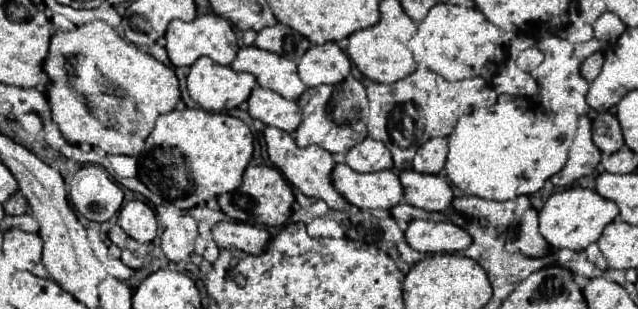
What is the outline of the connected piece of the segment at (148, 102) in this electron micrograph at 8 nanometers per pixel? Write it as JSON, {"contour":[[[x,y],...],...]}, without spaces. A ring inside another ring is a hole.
{"contour":[[[93,20],[89,24],[75,26],[65,32],[53,32],[41,66],[43,66],[45,78],[47,78],[45,98],[49,102],[51,120],[67,144],[91,144],[91,146],[101,148],[103,152],[133,156],[141,150],[143,140],[149,134],[149,130],[153,128],[157,114],[171,110],[179,98],[179,86],[177,86],[173,70],[169,66],[161,64],[151,54],[143,52],[141,48],[137,48],[131,42],[117,36],[117,32],[107,22],[101,22],[101,20]],[[93,84],[125,84],[125,92],[131,92],[131,98],[125,98],[125,106],[115,108],[115,106],[111,106],[111,96],[93,98]]]}

